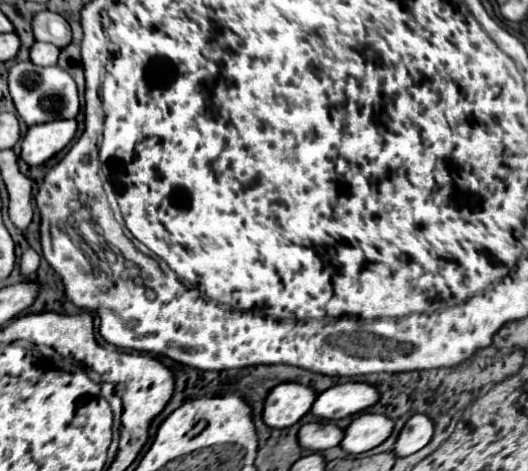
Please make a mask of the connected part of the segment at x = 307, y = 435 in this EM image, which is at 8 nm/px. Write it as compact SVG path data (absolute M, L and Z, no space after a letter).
M316 421L316 423L306 423L300 427L298 441L304 449L310 451L326 451L330 447L340 445L340 439L344 437L344 429L330 421Z

